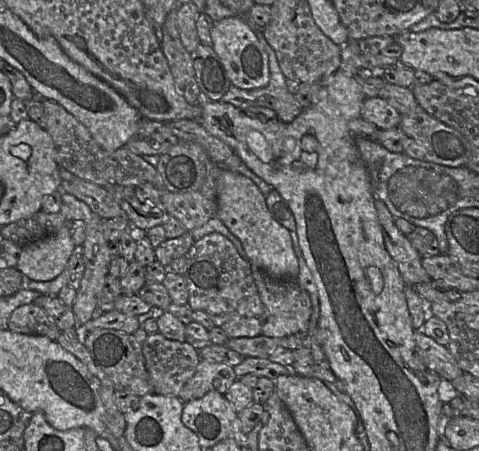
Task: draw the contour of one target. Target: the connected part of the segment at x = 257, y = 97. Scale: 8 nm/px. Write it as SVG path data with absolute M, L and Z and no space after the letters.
M258 29L259 39L269 59L270 80L266 87L257 89L242 89L232 84L222 101L230 103L242 110L262 106L272 109L284 123L292 122L303 107L291 94L286 85L287 78L282 73L276 53L268 44L262 30Z

